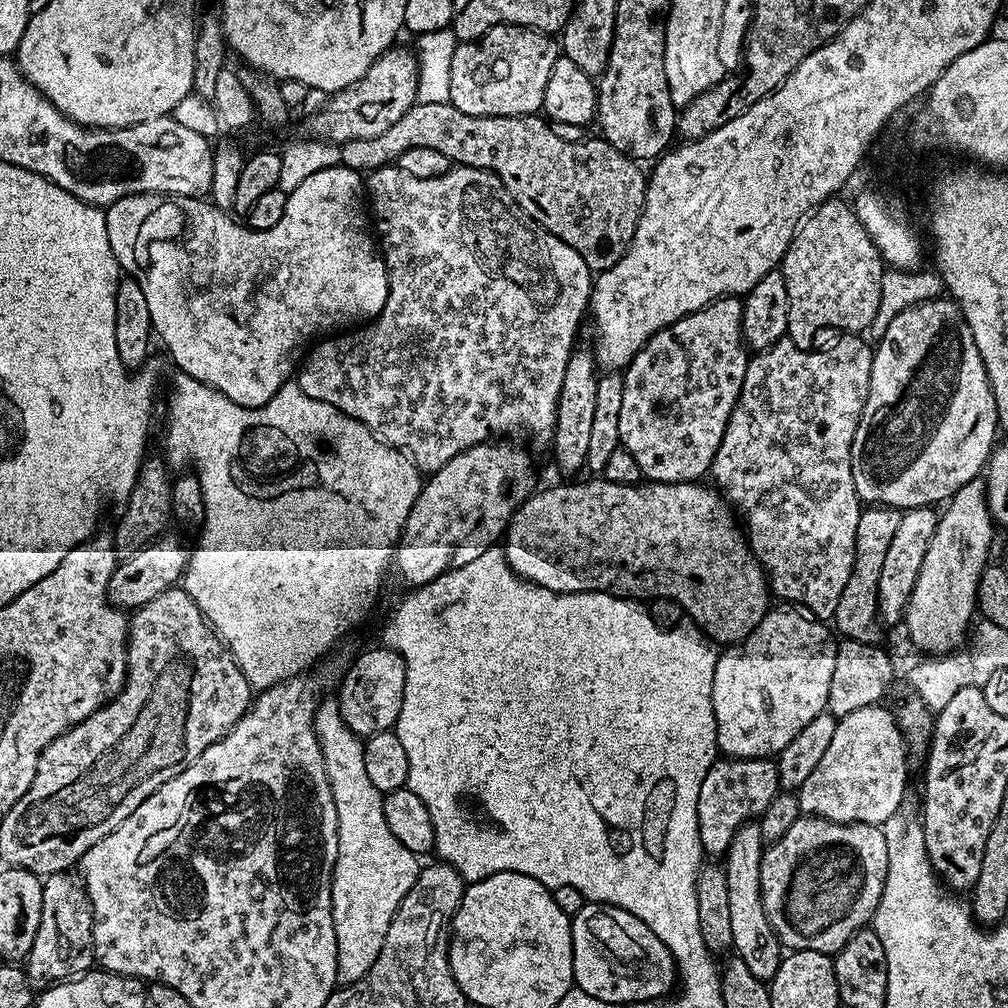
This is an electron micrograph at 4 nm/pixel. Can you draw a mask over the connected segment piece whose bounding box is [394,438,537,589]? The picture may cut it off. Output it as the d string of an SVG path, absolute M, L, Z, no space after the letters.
M500 438L495 442L470 446L423 481L394 549L394 572L396 568L401 582L408 584L409 589L421 588L453 568L461 568L474 562L474 558L482 558L482 554L486 554L486 550L507 533L508 521L537 487L531 458L518 445L508 442Z

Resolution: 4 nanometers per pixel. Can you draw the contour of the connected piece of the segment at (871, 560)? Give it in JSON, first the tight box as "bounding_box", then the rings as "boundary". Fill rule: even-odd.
{"bounding_box":[834,506,901,644],"boundary":[[[868,506],[860,513],[854,562],[850,578],[846,578],[846,587],[842,589],[842,598],[838,598],[838,610],[834,617],[835,631],[844,640],[857,640],[863,644],[881,643],[882,621],[878,610],[878,577],[882,574],[886,549],[898,531],[901,515],[901,509],[883,506]]]}

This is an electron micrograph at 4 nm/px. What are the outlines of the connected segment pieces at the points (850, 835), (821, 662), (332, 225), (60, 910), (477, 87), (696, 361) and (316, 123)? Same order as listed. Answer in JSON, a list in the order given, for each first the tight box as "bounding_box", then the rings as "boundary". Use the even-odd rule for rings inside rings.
[{"bounding_box":[760,814,887,953],"boundary":[[[801,814],[782,838],[769,843],[764,849],[760,863],[760,885],[766,918],[770,918],[770,926],[785,949],[838,953],[855,932],[875,916],[886,886],[887,869],[886,838],[881,825],[839,824]]]},{"bounding_box":[712,610,837,760],"boundary":[[[770,610],[745,640],[725,647],[718,658],[718,666],[714,666],[712,701],[716,719],[716,746],[725,757],[738,760],[775,757],[783,748],[790,746],[792,739],[802,731],[802,726],[818,718],[818,714],[828,707],[837,637],[827,623],[803,611],[792,611],[796,612]]]},{"bounding_box":[106,166,388,408],"boundary":[[[335,166],[336,168],[317,167],[293,192],[288,193],[286,214],[282,214],[282,222],[270,230],[253,230],[243,223],[235,224],[229,213],[204,198],[190,196],[161,196],[159,192],[143,192],[130,194],[126,198],[118,198],[110,206],[110,222],[106,226],[106,234],[110,238],[110,250],[114,250],[117,264],[129,277],[140,281],[142,294],[150,306],[150,318],[155,335],[168,347],[174,363],[185,376],[216,388],[226,398],[238,402],[247,408],[257,408],[270,398],[283,384],[289,383],[302,360],[302,353],[317,338],[351,329],[376,319],[376,315],[386,306],[388,297],[388,271],[384,265],[383,255],[378,254],[378,244],[370,231],[370,216],[366,211],[366,184],[361,173],[352,168]]]},{"bounding_box":[26,872,96,986],"boundary":[[[56,872],[44,880],[42,918],[38,918],[38,934],[34,934],[34,946],[30,946],[26,961],[28,982],[33,986],[60,984],[93,967],[96,951],[92,907],[83,883],[73,876]]]},{"bounding_box":[450,24,558,116],"boundary":[[[494,24],[491,30],[480,39],[457,43],[454,50],[454,62],[450,62],[450,102],[455,108],[462,110],[462,114],[470,114],[471,116],[531,116],[539,113],[543,106],[546,82],[549,81],[550,72],[557,57],[558,44],[551,35],[537,32],[534,28],[520,28],[517,24]]]},{"bounding_box":[618,296,750,484],"boundary":[[[723,296],[720,300],[715,300],[713,304],[707,304],[702,310],[691,312],[689,316],[683,316],[678,322],[658,330],[646,341],[638,355],[630,361],[628,367],[623,369],[624,389],[622,390],[622,415],[618,418],[618,434],[620,435],[620,447],[630,450],[634,454],[634,459],[640,467],[640,475],[645,481],[666,482],[667,484],[677,484],[687,480],[696,482],[700,476],[709,471],[712,467],[712,460],[718,454],[718,446],[726,434],[726,426],[730,422],[730,414],[738,402],[738,394],[742,390],[742,382],[746,378],[748,361],[750,359],[749,349],[744,343],[744,331],[742,330],[742,312],[744,306],[741,297]]]},{"bounding_box":[308,46,419,146],"boundary":[[[393,46],[383,52],[366,74],[350,86],[331,93],[324,104],[324,109],[309,122],[308,128],[317,141],[329,140],[333,146],[344,144],[358,138],[378,138],[385,130],[390,130],[406,110],[410,110],[416,99],[416,71],[419,64],[415,51],[411,47]]]}]

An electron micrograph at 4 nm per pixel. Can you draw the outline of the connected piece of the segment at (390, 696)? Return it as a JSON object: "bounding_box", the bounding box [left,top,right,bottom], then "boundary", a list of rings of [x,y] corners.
{"bounding_box":[338,646,404,738],"boundary":[[[383,646],[362,653],[349,668],[347,665],[338,685],[342,718],[346,718],[346,726],[350,726],[350,730],[361,738],[395,729],[403,697],[404,660],[393,648]]]}

